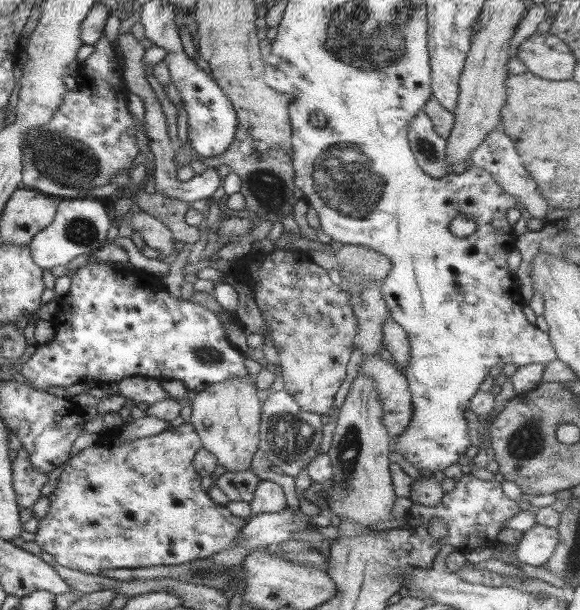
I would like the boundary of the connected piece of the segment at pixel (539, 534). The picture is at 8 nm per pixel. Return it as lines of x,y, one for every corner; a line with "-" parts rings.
534,525
524,532
516,545
515,554
520,562
530,566
542,566
548,562
558,544
558,529

